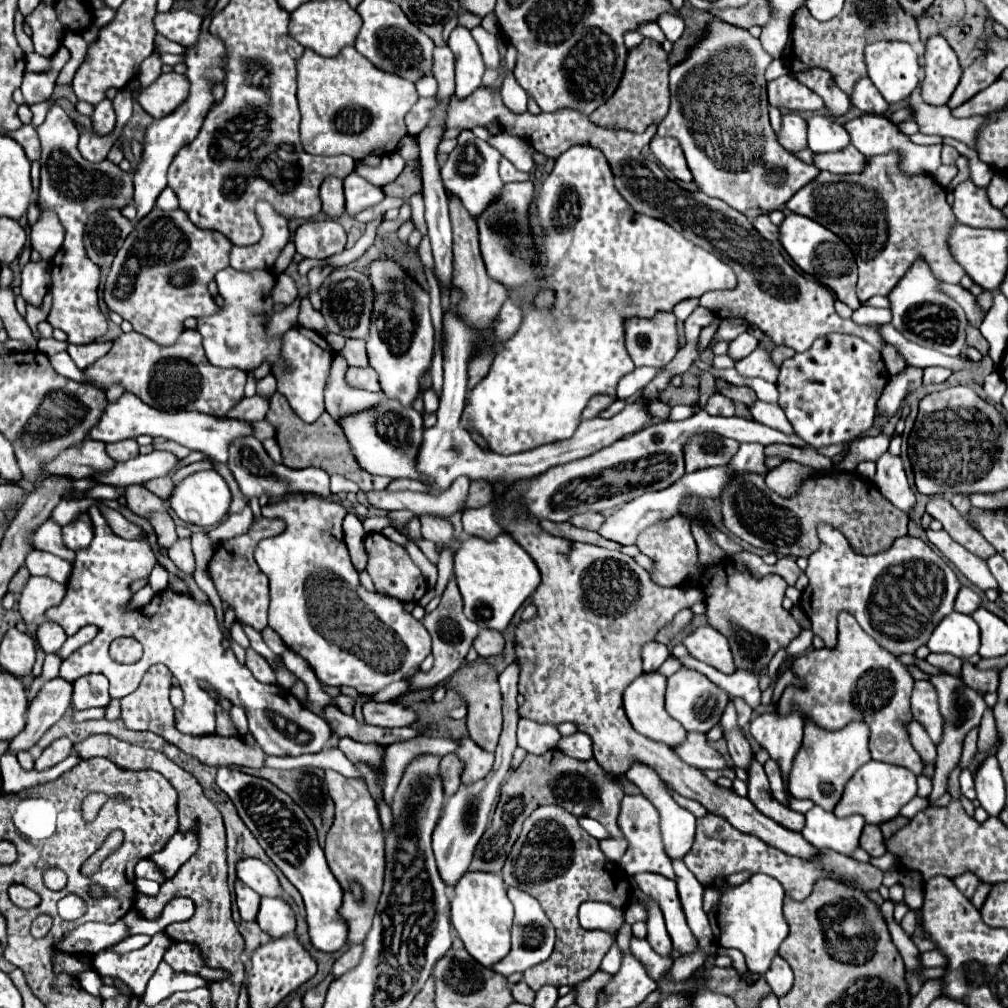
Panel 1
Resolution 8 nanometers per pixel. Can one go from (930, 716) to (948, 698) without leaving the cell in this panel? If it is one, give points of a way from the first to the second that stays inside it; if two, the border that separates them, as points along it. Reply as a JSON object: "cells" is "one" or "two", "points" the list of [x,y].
{"cells":"two","points":[[929,680],[936,688],[940,711],[944,718],[943,740],[940,741],[937,747]]}

